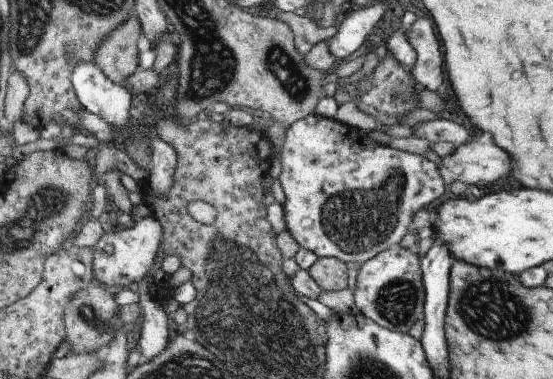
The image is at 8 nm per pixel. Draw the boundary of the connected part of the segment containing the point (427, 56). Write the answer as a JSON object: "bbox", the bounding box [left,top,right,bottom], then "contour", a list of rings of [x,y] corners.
{"bbox":[405,18,443,91],"contour":[[[416,18],[415,22],[405,30],[405,38],[416,54],[415,62],[408,70],[413,80],[431,91],[441,90],[443,60],[431,22],[427,18]]]}

